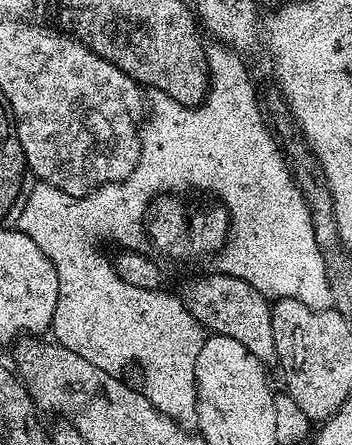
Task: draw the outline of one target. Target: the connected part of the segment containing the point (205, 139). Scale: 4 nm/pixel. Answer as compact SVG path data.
M219 42L209 43L206 51L210 83L204 103L182 110L176 101L153 95L150 111L140 129L140 161L125 180L103 184L86 196L71 196L53 185L33 183L32 193L30 188L23 197L24 209L18 223L19 231L38 242L38 248L50 258L58 274L58 306L54 306L51 335L66 346L66 350L82 354L86 362L94 362L94 366L113 374L123 373L127 364L137 360L144 371L142 391L149 402L185 426L196 424L196 363L198 350L202 350L206 339L206 329L191 316L179 295L132 286L119 276L115 263L100 253L103 240L124 244L120 246L128 250L145 242L146 217L150 205L157 199L156 192L201 188L224 199L222 204L227 209L231 228L224 247L218 252L221 273L244 279L269 298L297 300L311 308L333 307L328 265L324 263L324 252L316 238L316 225L310 219L309 201L300 197L300 188L264 121L264 112L256 101L256 88L240 57L243 55Z

